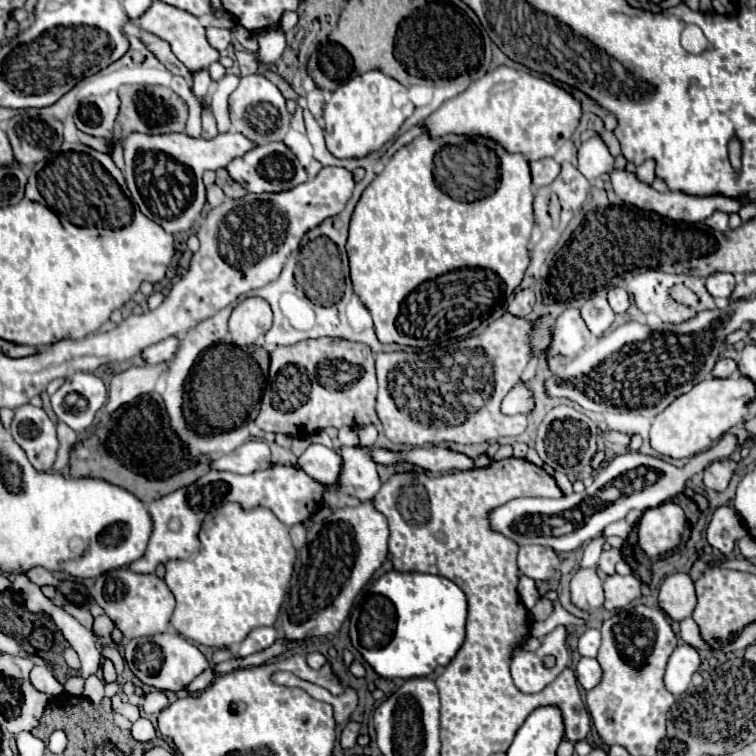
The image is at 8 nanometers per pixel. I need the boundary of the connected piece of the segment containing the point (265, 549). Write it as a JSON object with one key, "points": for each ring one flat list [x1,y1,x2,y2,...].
{"points":[[226,503,204,519,200,543,202,551,196,559,166,563,164,579,176,597,176,609,170,621,172,627,188,641,208,647,230,647,242,643,250,629,274,625,296,561,296,549,292,547,288,527,266,507,242,511,238,503]]}

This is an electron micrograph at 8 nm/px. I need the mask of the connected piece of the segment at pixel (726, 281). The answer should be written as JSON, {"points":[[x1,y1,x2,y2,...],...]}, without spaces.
{"points":[[712,273,706,277,706,289,712,297,730,297,734,285,736,281,732,273]]}

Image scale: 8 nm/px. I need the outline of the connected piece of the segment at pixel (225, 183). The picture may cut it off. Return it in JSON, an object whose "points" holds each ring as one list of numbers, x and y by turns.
{"points":[[218,169,216,175,218,175,218,177,216,177,216,183,222,187,222,191,224,191,228,197,236,199,236,197,244,197,244,195,246,195,244,187,240,187,240,183,236,183,236,181,228,175,226,169]]}

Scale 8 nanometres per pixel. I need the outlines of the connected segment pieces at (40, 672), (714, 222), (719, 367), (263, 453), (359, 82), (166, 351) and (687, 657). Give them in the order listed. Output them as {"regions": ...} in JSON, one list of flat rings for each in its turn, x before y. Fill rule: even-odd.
{"regions":[[[40,665,32,667,32,671,30,671,30,681,32,681,32,685,34,685,38,691,42,691,42,693,46,693,46,695,50,695,50,697,56,697,56,695,60,695,60,693,64,691,64,687,56,681,56,677,52,675,52,671,46,669,46,667,40,667]],[[716,211,712,217,706,219,706,225,712,227,712,229,716,229,716,231,722,231,724,233,724,231,728,231,728,215]],[[720,359,712,373,714,373,714,377,720,377,720,379,734,377,738,373,738,365,736,365,734,359]],[[264,439,246,441,238,451,218,457,210,465,212,469,220,471,236,471,236,473,252,473,256,469,268,469,268,443]],[[366,71,340,85,324,107,324,137,330,153,340,159,364,157,388,143,414,111,414,105,402,99,406,93,404,85,382,71]],[[164,339,152,347,146,347,142,351,142,359,148,363,148,365,158,365,158,363,164,363,164,361,170,361,172,355,176,353,176,339]],[[686,643,678,645,676,651,668,659,664,685,668,687,668,691,672,691,672,695,676,697,682,695,688,689,692,673,698,671,698,667,700,667,698,651]]]}

